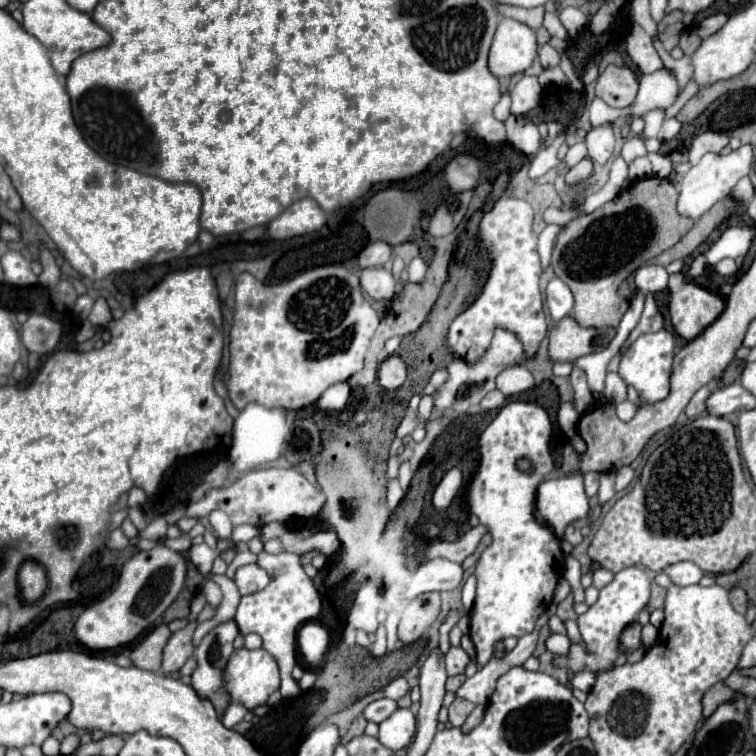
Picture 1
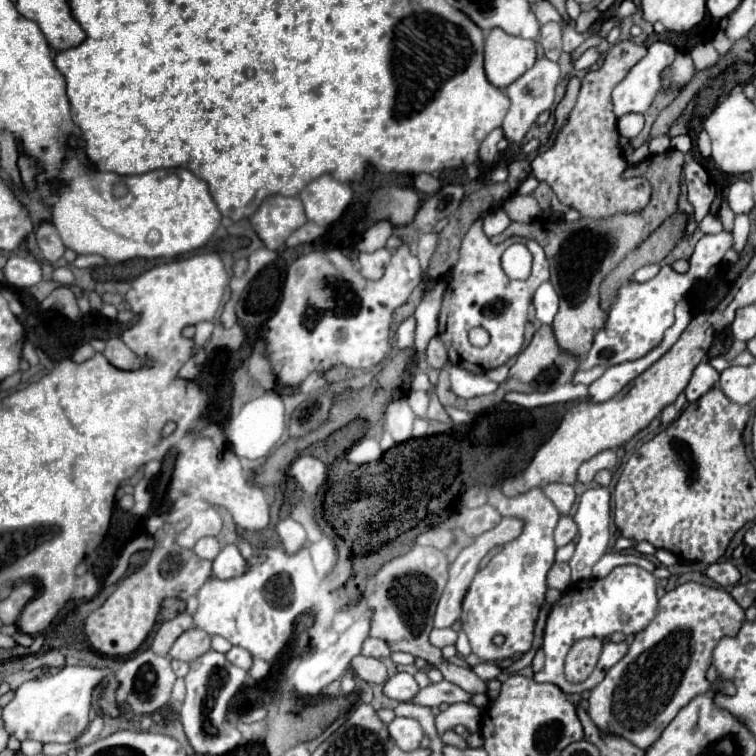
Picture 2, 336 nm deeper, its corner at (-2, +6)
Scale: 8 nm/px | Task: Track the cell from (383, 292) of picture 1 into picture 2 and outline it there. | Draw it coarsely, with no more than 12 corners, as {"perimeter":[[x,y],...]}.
{"perimeter":[[387,248],[359,254],[359,270],[365,278],[383,276],[391,252]]}

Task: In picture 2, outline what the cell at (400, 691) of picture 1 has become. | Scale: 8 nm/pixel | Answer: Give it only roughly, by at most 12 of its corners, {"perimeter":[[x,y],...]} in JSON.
{"perimeter":[[399,672],[383,684],[383,694],[397,702],[419,692],[411,672]]}

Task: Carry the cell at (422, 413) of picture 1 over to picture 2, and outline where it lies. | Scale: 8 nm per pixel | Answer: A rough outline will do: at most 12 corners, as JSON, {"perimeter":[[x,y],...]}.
{"perimeter":[[453,366],[451,390],[459,398],[491,394],[497,388],[485,374]]}

